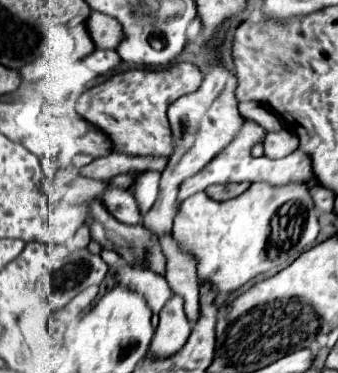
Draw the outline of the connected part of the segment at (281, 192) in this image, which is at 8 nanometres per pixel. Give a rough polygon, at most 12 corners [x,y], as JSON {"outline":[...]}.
{"outline":[[307,185],[185,199],[173,223],[217,299],[319,235]]}

